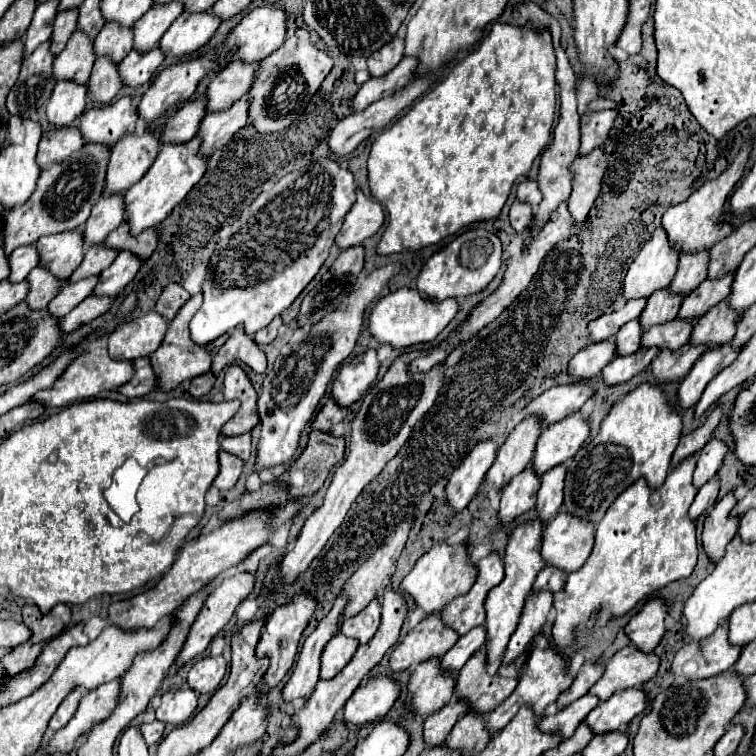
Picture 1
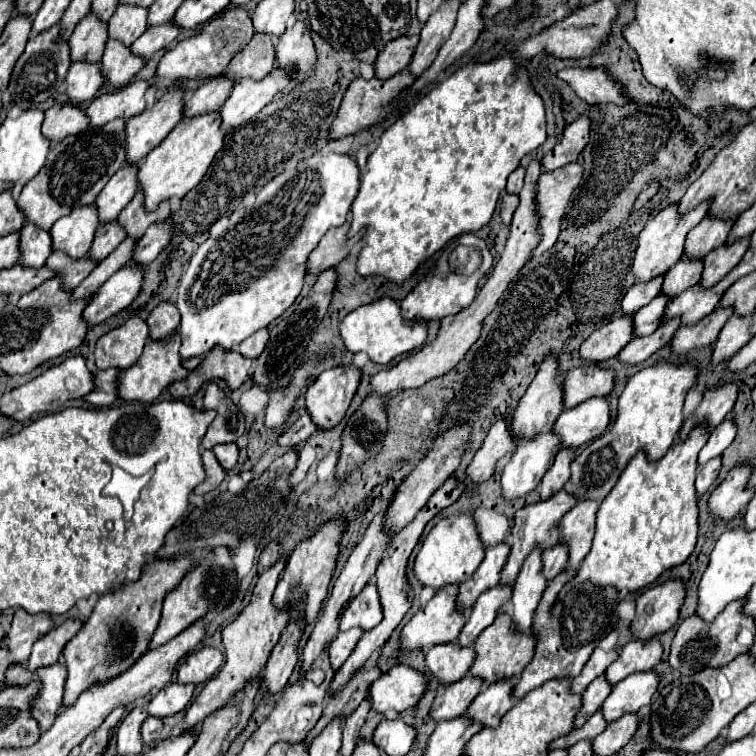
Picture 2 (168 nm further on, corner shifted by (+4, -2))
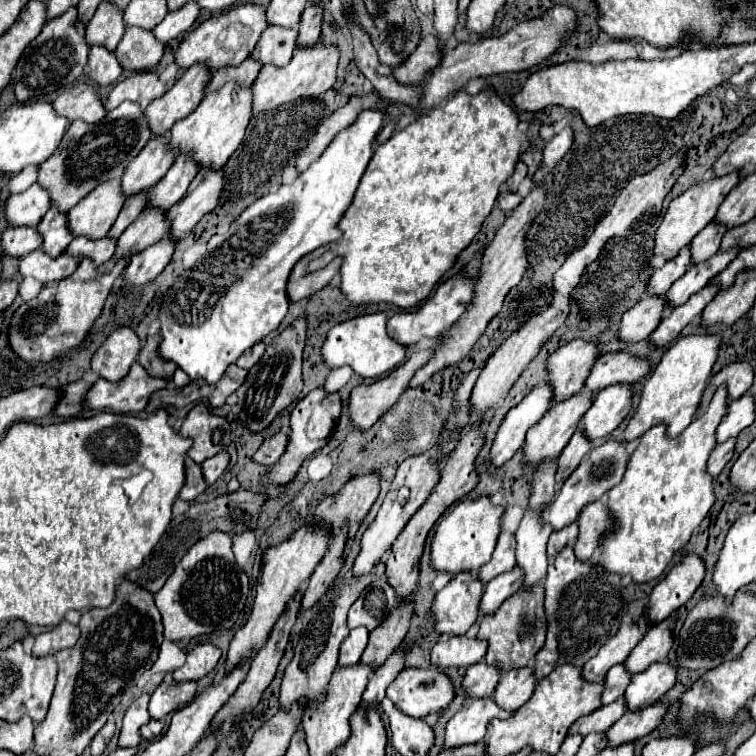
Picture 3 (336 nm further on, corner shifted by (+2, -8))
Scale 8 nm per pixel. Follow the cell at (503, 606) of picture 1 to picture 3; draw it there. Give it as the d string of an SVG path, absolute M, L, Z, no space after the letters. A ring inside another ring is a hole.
M604 440L602 444L594 446L592 452L590 452L590 458L586 462L582 462L574 472L572 476L564 482L564 486L560 488L560 492L554 496L554 500L542 510L540 514L540 520L542 524L548 524L552 526L552 530L562 530L566 526L570 526L580 510L588 504L588 502L594 502L598 500L602 494L606 494L610 488L614 488L622 476L624 476L624 470L626 470L626 462L628 462L628 446L622 444L622 442L614 442L614 440Z

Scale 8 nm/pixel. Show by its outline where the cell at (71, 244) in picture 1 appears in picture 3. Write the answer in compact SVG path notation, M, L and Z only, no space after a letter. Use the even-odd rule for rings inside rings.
M118 180L114 184L102 184L102 188L94 188L94 192L90 192L82 204L76 204L66 214L72 236L86 236L90 240L100 240L106 236L124 200L126 198L120 192Z

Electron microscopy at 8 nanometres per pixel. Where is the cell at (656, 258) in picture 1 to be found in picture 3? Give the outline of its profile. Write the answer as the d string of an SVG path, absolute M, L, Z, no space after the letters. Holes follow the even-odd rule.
M728 174L722 178L714 178L702 184L696 184L692 188L688 188L684 194L680 194L678 198L674 198L662 218L662 224L656 230L654 236L654 252L662 254L666 260L672 260L686 244L690 244L690 240L694 240L694 236L708 226L708 222L714 218L718 206L722 204L722 200L726 198L726 194L738 184L738 174Z

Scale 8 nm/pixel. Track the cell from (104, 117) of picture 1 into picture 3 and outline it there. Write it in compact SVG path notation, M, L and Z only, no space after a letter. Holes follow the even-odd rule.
M138 72L138 74L122 78L112 88L108 98L104 100L104 108L106 108L106 112L110 112L116 106L120 106L124 100L134 100L138 104L146 102L146 106L148 106L164 92L166 92L166 84L162 84L158 80L156 72Z

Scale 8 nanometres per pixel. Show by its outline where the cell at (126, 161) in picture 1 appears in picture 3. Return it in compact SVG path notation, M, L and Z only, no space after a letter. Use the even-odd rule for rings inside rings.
M196 64L188 68L164 96L154 100L144 110L148 128L154 138L170 132L174 122L186 118L200 104L208 80L210 80L208 68L204 64Z

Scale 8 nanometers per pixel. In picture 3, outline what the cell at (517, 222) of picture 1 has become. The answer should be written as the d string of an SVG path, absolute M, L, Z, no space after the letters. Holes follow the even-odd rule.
M502 192L498 196L498 202L500 202L500 208L504 212L512 212L520 204L520 196L518 194L512 194L512 192Z

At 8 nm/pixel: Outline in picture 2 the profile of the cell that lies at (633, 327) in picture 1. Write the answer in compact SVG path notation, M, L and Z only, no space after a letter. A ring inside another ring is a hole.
M658 294L650 304L646 304L644 308L640 308L634 314L634 332L636 332L636 336L648 336L660 326L668 302L670 302L668 294Z

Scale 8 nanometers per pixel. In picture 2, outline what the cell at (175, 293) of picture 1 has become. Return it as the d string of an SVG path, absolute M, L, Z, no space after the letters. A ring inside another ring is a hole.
M162 302L150 316L148 316L148 330L150 330L150 340L166 340L170 338L178 324L180 324L180 312L174 304Z

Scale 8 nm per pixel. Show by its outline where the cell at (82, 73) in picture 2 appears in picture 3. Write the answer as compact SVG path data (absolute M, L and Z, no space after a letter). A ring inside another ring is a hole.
M92 46L88 64L86 64L86 78L96 86L110 86L122 78L122 68L114 56L102 46Z

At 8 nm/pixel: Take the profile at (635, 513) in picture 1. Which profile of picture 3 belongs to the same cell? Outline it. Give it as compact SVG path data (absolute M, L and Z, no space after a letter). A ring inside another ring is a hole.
M718 388L708 410L680 436L666 438L666 428L660 424L640 438L628 460L622 482L608 492L606 506L614 520L614 528L602 536L598 566L620 576L630 574L634 584L644 584L662 576L678 550L684 550L714 504L712 478L706 472L706 460L716 446L714 432L726 406L726 392Z

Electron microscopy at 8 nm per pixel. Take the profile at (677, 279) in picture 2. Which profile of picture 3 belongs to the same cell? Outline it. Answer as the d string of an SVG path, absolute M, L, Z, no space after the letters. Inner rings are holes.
M710 222L690 244L690 266L696 266L700 262L706 262L708 258L712 258L718 252L718 244L724 236L724 228L716 226L714 222Z

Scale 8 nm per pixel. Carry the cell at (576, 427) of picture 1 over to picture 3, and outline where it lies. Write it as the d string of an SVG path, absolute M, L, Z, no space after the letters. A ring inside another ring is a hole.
M628 384L606 388L606 392L598 392L598 396L594 396L592 400L592 406L582 416L580 422L582 434L590 442L610 436L630 412L630 404L632 392Z

